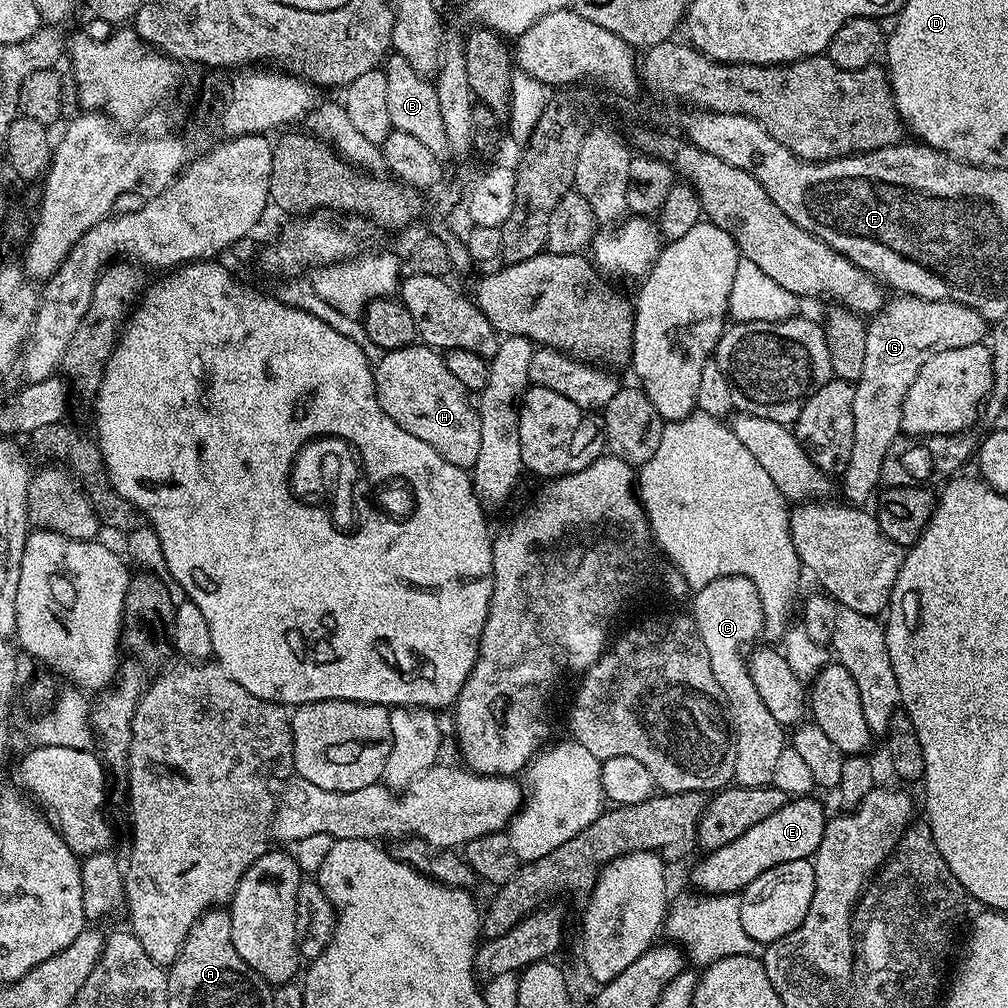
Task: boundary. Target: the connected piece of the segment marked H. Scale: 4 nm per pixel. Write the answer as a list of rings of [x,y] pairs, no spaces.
[[[417,342],[385,351],[382,360],[374,366],[372,377],[382,410],[406,434],[414,434],[414,438],[426,442],[430,450],[438,450],[446,462],[459,468],[470,470],[478,462],[478,450],[482,447],[480,413],[468,388],[450,374],[437,349]]]

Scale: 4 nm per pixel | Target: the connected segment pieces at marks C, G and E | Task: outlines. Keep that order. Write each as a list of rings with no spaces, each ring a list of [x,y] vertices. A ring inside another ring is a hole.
[[[723,576],[695,589],[691,600],[690,615],[702,638],[702,646],[706,646],[706,654],[710,654],[710,670],[714,670],[718,686],[722,686],[723,703],[734,733],[735,783],[741,788],[763,788],[771,785],[774,766],[786,746],[786,732],[774,718],[774,714],[770,714],[766,702],[762,702],[762,697],[754,686],[754,678],[750,678],[746,659],[746,653],[764,632],[762,598],[750,578]]]
[[[903,294],[892,299],[889,299],[884,307],[867,321],[866,358],[860,379],[854,384],[856,390],[854,394],[854,446],[850,449],[850,462],[842,473],[845,496],[843,499],[852,506],[867,505],[867,500],[869,499],[869,503],[874,493],[881,487],[882,462],[897,443],[896,435],[901,435],[902,402],[906,398],[906,390],[910,390],[914,378],[918,378],[918,370],[922,370],[922,366],[926,366],[926,362],[930,362],[934,354],[958,346],[981,343],[986,336],[984,317],[964,304],[953,300],[923,300],[917,296]]]
[[[789,799],[782,810],[774,810],[770,818],[762,818],[758,826],[750,826],[750,830],[734,838],[734,842],[709,851],[705,855],[708,857],[698,861],[692,872],[692,884],[696,887],[693,889],[700,894],[736,894],[754,882],[758,874],[774,866],[782,866],[782,862],[798,862],[815,857],[822,842],[826,815],[823,806],[812,799]]]

